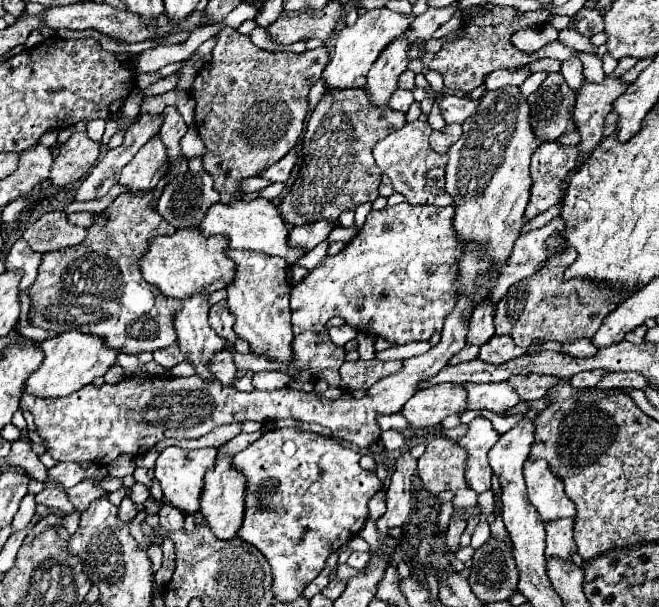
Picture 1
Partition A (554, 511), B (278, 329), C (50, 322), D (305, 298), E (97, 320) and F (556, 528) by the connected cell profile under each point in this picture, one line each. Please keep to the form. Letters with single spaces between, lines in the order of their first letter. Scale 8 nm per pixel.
A
B
C E
D
F

